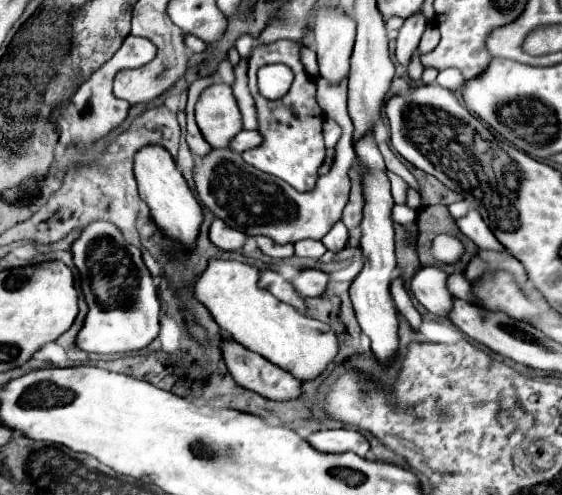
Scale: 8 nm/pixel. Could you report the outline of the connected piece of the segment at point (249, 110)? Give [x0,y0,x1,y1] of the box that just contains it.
[231,59,257,129]

